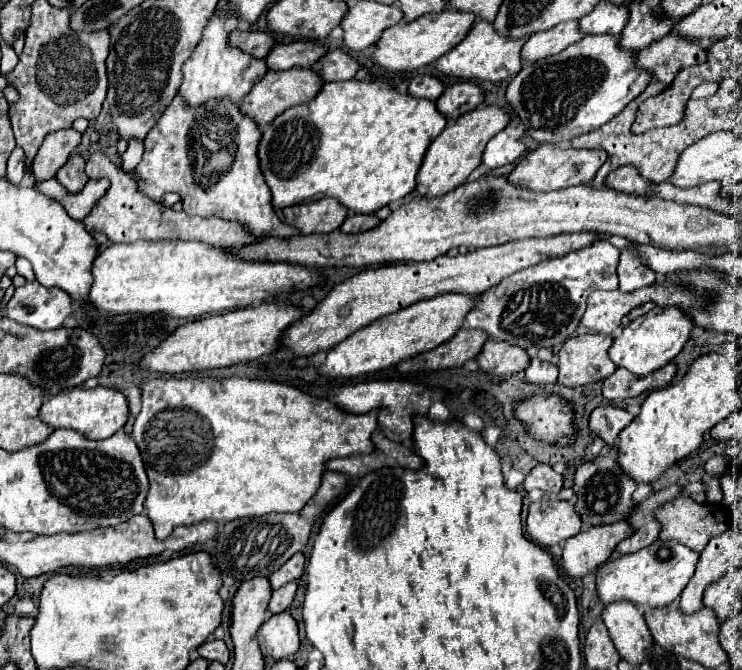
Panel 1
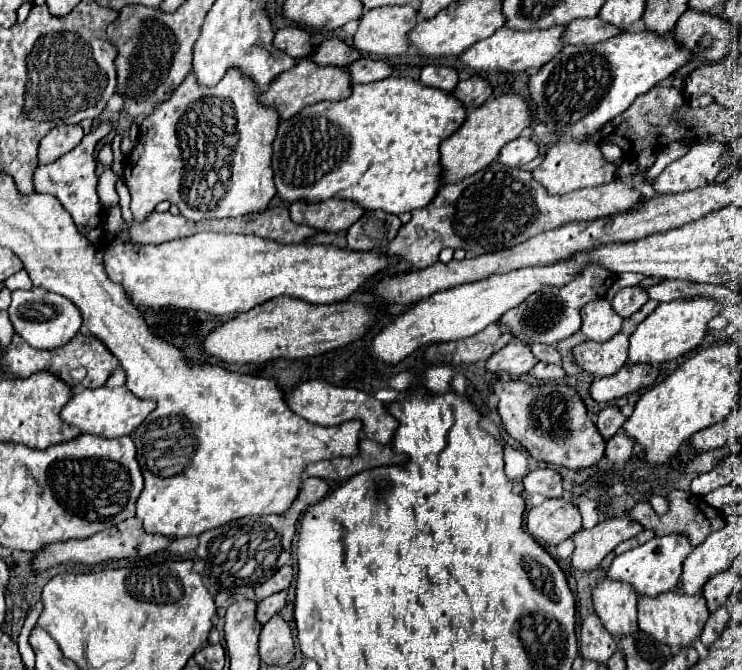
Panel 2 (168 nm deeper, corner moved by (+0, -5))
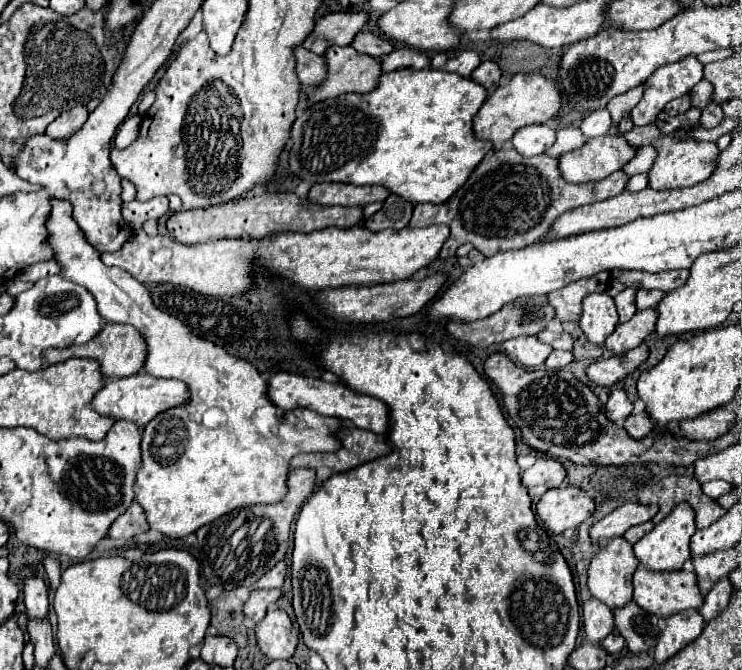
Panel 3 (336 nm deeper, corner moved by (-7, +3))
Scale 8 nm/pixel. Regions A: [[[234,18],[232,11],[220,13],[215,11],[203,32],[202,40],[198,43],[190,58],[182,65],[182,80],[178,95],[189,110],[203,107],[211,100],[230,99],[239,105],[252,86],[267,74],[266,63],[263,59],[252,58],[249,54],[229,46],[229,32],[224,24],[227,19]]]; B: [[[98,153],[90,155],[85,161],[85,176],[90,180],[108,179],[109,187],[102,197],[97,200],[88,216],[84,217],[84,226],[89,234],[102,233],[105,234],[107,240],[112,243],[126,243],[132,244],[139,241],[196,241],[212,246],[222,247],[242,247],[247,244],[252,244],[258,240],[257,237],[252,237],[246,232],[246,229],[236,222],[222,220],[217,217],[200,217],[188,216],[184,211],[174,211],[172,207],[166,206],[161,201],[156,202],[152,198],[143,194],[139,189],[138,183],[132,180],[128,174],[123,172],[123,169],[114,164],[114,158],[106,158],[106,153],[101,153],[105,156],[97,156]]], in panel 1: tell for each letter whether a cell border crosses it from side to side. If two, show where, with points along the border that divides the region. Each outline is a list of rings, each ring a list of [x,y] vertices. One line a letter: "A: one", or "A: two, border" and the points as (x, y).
A: one
B: one

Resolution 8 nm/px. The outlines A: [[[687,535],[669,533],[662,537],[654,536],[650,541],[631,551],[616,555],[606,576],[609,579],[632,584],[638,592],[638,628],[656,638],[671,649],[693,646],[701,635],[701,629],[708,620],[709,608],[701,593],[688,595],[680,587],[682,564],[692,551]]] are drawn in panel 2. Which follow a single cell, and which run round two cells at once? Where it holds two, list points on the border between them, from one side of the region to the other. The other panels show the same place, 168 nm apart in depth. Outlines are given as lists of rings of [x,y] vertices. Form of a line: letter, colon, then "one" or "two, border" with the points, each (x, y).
A: two, border (679, 586), (677, 585), (670, 590), (660, 592), (656, 596), (639, 595)

